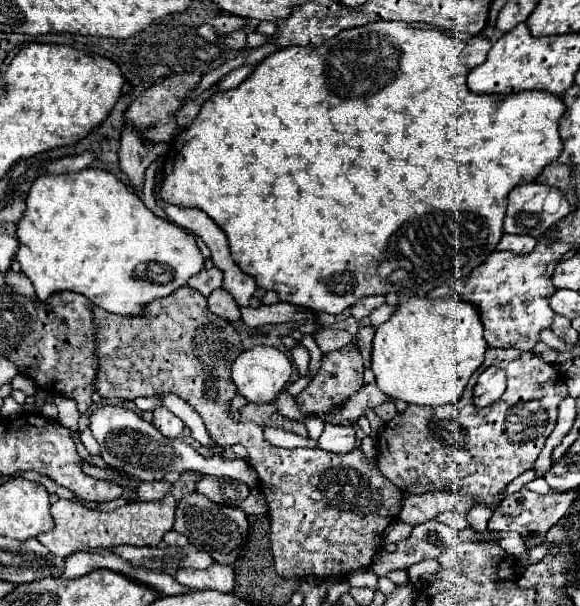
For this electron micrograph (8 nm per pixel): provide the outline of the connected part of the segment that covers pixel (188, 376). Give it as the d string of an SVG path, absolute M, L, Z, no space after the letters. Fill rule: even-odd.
M181 287L177 289L175 293L171 293L169 297L163 297L163 299L157 299L153 303L149 303L147 307L143 307L143 313L141 315L115 315L115 313L107 313L103 311L101 307L93 307L93 323L95 323L95 353L97 353L97 361L99 361L99 369L97 369L97 389L99 389L99 395L101 397L115 397L115 399L137 399L137 397L149 397L149 395L155 395L155 393L175 393L179 395L181 399L185 399L203 419L205 427L207 427L207 433L211 437L213 443L221 445L221 447L231 447L233 443L241 443L247 453L249 453L249 461L251 461L251 467L255 467L257 475L259 475L259 481L261 481L261 491L269 503L269 537L271 537L271 553L273 553L273 563L275 563L275 571L277 575L281 577L309 577L309 575L315 575L315 577L321 577L321 579L327 579L327 577L345 577L357 569L363 569L363 567L369 567L371 561L373 561L373 555L375 551L381 547L381 541L383 541L383 531L385 527L397 519L397 511L399 511L399 503L401 503L401 497L403 493L389 481L385 479L377 469L373 469L365 455L355 449L355 451L349 451L345 455L331 455L323 449L285 449L285 447L275 447L271 445L265 437L263 437L263 429L255 423L241 423L237 421L231 421L229 419L230 402L235 395L237 395L237 387L231 379L231 365L233 361L239 357L239 353L243 351L241 347L241 339L239 339L239 333L235 331L235 327L231 323L227 323L225 319L219 319L217 315L211 315L211 311L207 309L207 303L205 303L205 297L197 291L197 289L191 289L191 287Z

